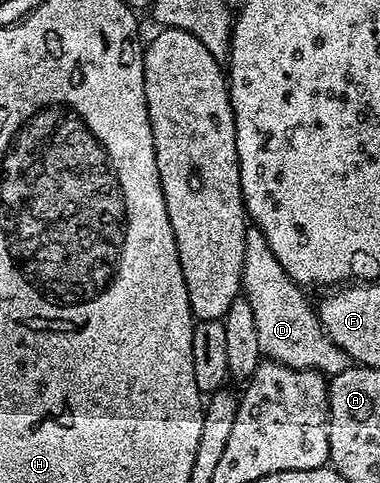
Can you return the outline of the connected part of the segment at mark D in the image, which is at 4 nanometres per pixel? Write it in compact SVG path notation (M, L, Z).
M255 227L246 235L246 259L244 260L243 300L254 307L254 319L258 323L258 347L269 361L277 361L295 369L315 369L329 378L337 377L342 371L353 368L351 357L330 339L320 325L319 312L304 298L305 290L295 285L282 271L282 263L270 251L266 235Z

